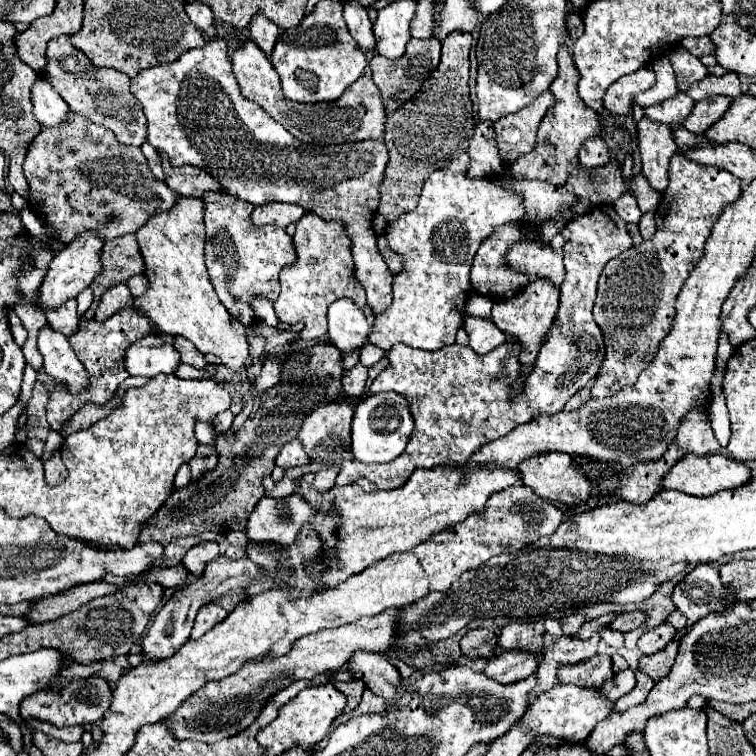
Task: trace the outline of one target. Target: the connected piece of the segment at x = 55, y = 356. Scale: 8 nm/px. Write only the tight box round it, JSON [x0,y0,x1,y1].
[37,327,89,395]

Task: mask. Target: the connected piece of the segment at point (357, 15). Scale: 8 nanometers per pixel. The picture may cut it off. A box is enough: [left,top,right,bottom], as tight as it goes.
[345,1,375,53]

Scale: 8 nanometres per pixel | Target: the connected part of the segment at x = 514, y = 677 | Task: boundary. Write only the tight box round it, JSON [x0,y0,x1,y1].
[483,651,541,685]

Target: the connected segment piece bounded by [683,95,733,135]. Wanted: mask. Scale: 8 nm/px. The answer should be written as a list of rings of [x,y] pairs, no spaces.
[[[715,95],[709,99],[697,101],[691,115],[683,121],[683,127],[693,133],[699,133],[699,135],[709,131],[709,127],[727,113],[727,109],[731,107],[731,101],[733,99],[727,95]]]

